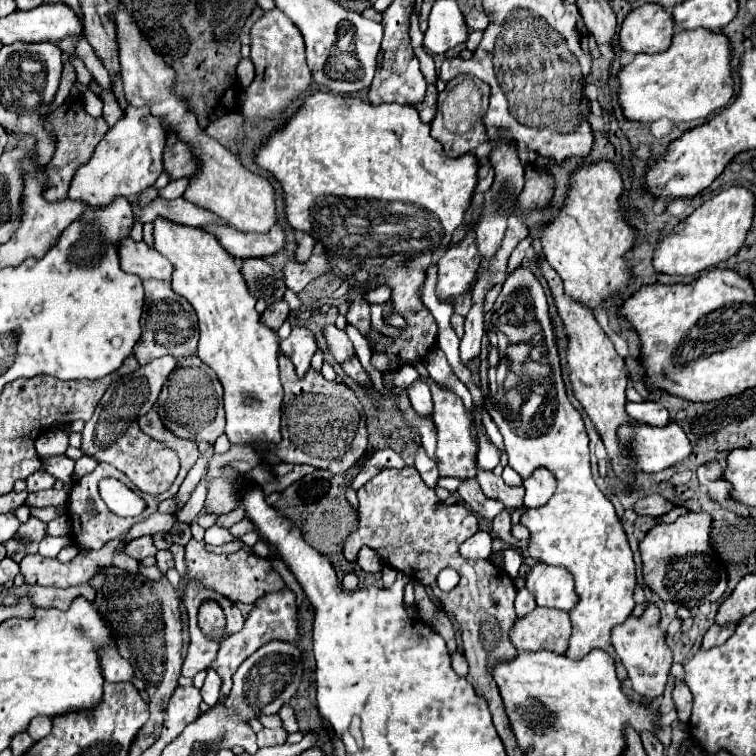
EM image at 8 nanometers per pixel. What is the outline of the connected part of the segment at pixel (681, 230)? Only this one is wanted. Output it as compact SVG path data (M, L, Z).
M732 186L722 190L720 194L706 200L698 210L694 210L686 220L658 242L652 266L660 274L676 274L676 276L696 276L702 270L716 266L718 262L734 256L746 240L746 232L750 230L754 216L754 194L742 186Z

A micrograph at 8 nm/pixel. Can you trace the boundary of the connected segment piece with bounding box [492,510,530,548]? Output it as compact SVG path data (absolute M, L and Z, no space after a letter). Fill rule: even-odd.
M502 510L494 520L492 520L492 530L494 530L494 536L504 540L508 546L518 546L519 548L527 548L530 544L530 538L528 540L516 540L510 532L510 514L506 510Z

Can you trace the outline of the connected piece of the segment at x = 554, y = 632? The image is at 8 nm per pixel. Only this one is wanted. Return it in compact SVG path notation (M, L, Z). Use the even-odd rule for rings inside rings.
M534 608L530 614L518 618L510 630L510 640L516 650L552 650L556 654L566 652L570 634L570 618L564 610L554 608Z

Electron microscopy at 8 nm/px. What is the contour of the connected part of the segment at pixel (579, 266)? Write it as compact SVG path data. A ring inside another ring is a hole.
M600 160L590 166L580 166L570 176L564 208L556 218L550 218L548 222L542 224L542 250L548 264L562 278L566 294L576 298L578 302L584 302L584 306L588 306L590 310L594 310L600 302L606 302L612 294L626 290L628 284L632 282L624 254L632 248L636 232L630 224L626 224L624 216L620 214L620 204L618 204L620 194L622 194L622 178L612 162Z

